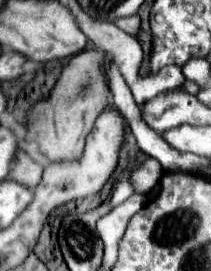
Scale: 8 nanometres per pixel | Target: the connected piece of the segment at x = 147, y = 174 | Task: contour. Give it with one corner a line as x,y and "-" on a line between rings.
148,157
146,163
136,173
132,173
132,185
134,185
136,193
148,193
150,189
154,189
158,185
162,173
164,173
162,165
156,159

